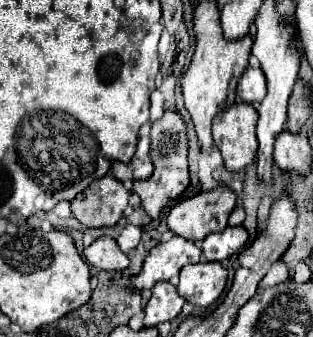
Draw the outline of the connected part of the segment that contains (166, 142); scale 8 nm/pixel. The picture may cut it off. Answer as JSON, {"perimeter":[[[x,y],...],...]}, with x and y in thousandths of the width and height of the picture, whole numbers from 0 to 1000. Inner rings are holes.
{"perimeter":[[[524,329],[524,341],[486,365],[486,436],[479,436],[479,472],[492,490],[492,513],[466,537],[428,537],[428,573],[447,579],[454,614],[466,632],[498,650],[505,632],[556,591],[569,591],[594,555],[607,549],[601,525],[601,401],[594,401],[594,365],[569,329]]]}

